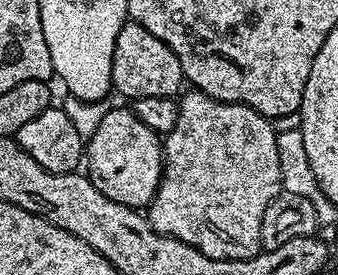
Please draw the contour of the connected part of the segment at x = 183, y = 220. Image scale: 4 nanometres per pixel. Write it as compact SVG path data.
M189 89L180 96L177 103L175 129L171 129L171 133L167 133L163 137L163 154L165 168L161 171L161 180L157 186L155 197L150 201L147 208L149 224L161 235L175 237L179 241L199 249L199 253L207 253L207 257L215 257L216 259L254 259L254 257L261 254L263 250L261 246L263 213L267 213L267 205L271 205L271 201L282 194L277 132L273 130L272 122L266 119L264 115L260 115L255 109L251 109L242 103L224 103L211 98L210 95L203 94L202 91Z

